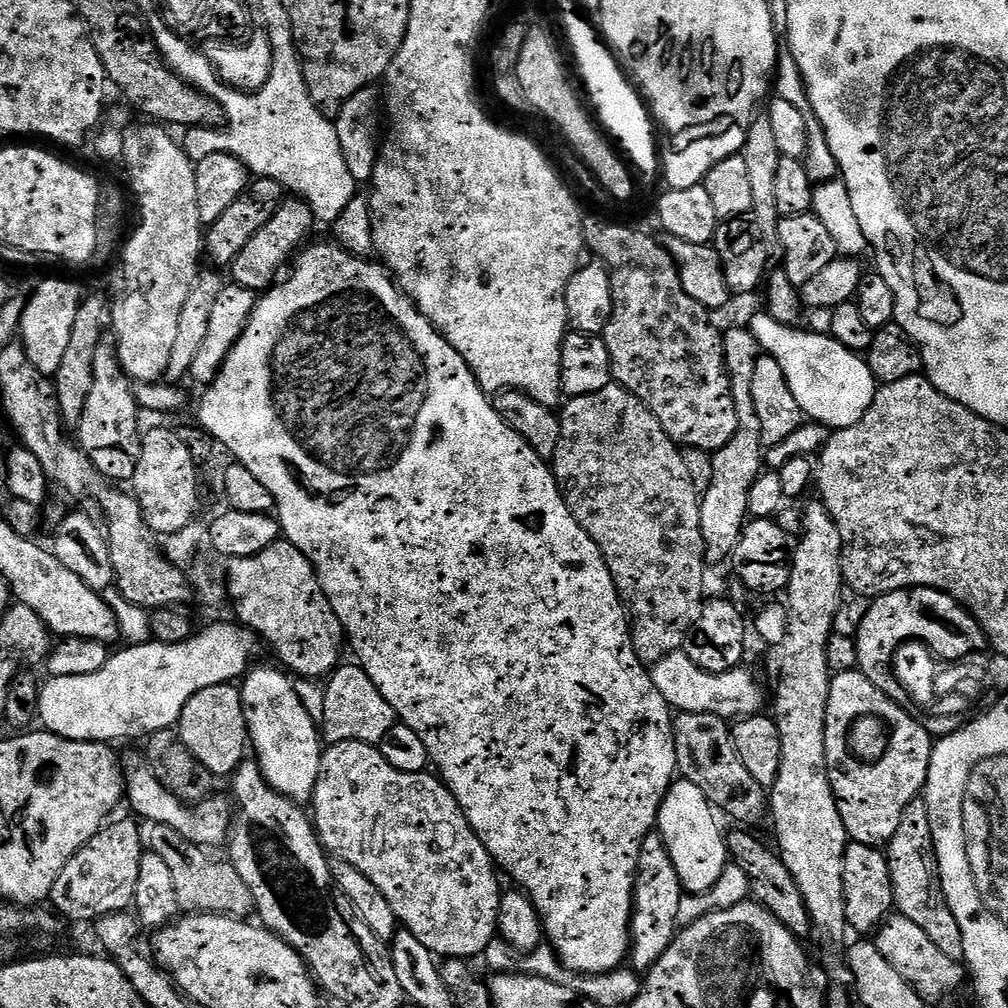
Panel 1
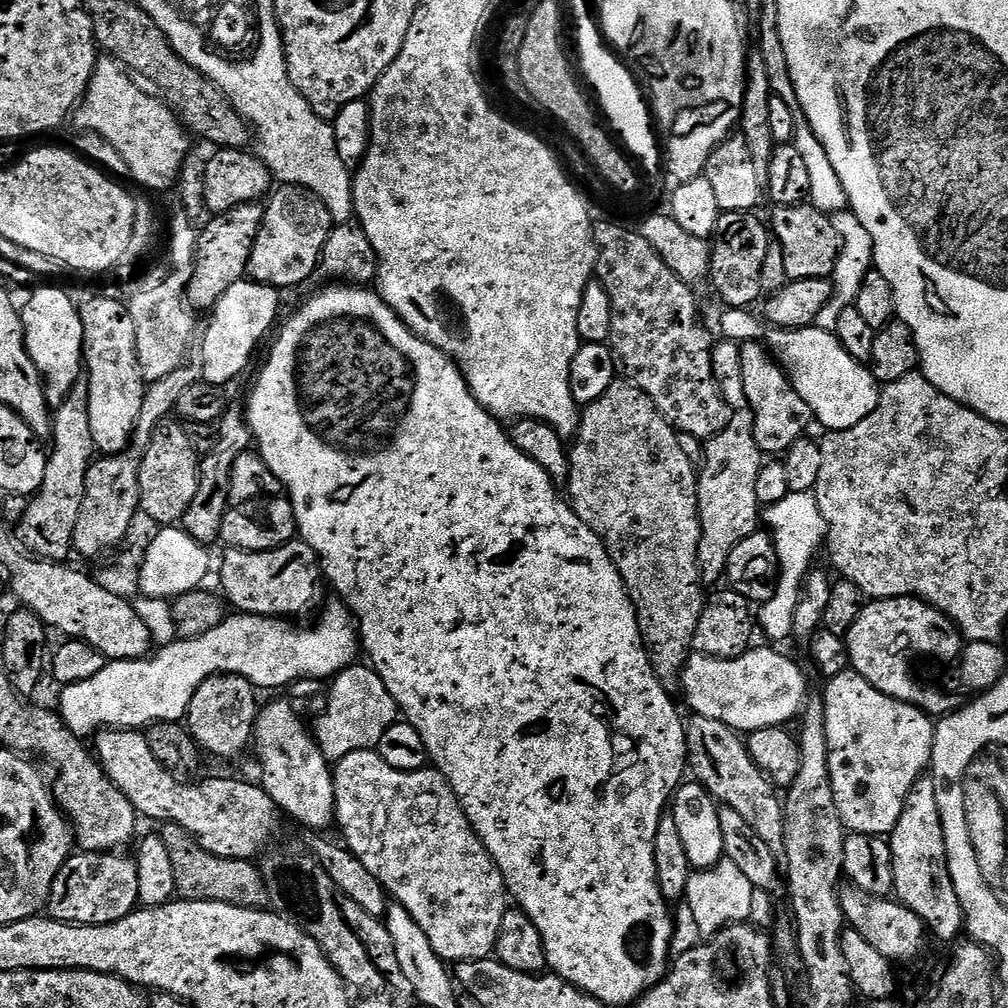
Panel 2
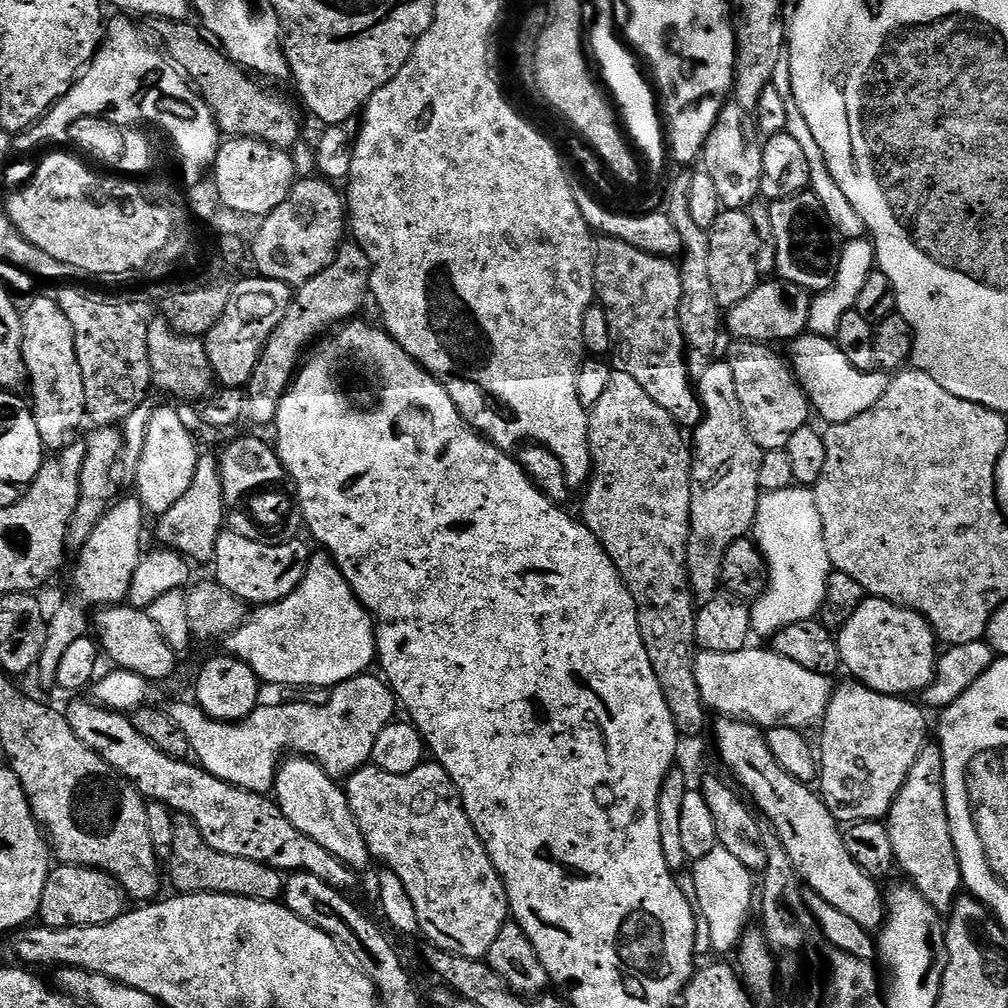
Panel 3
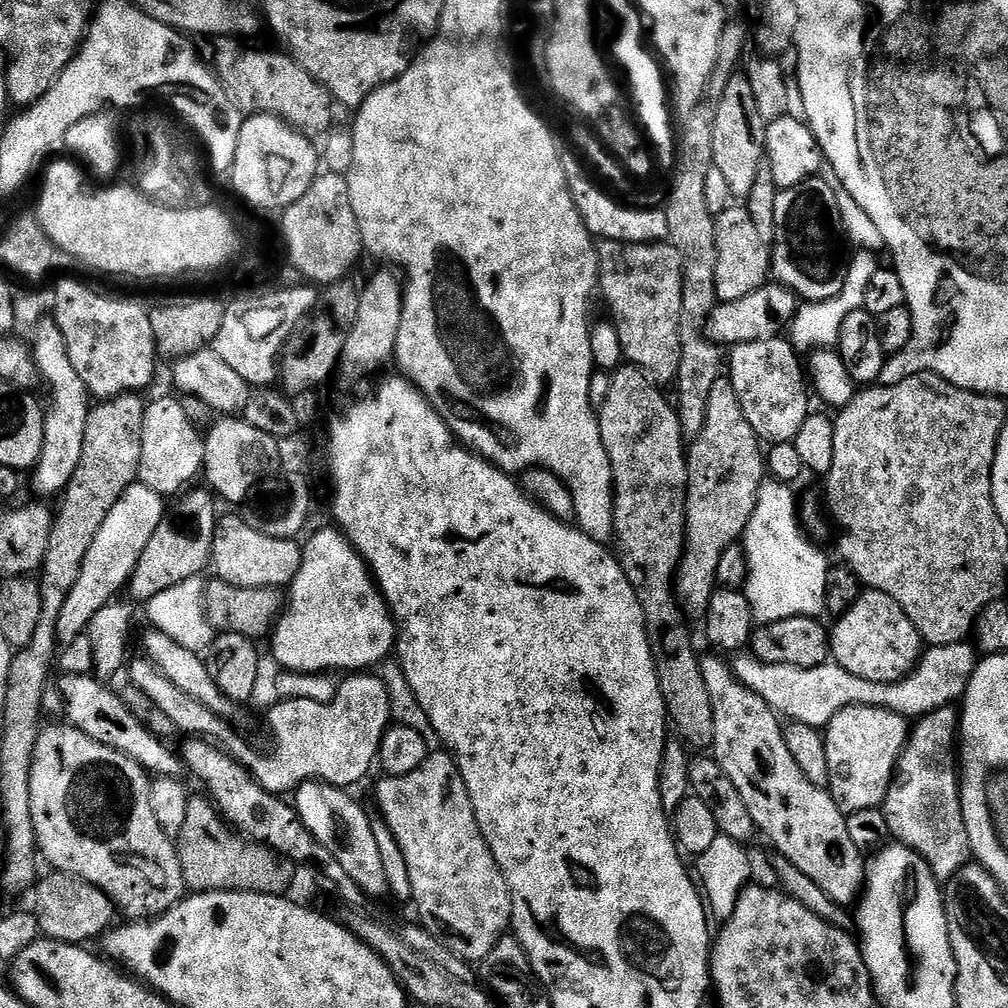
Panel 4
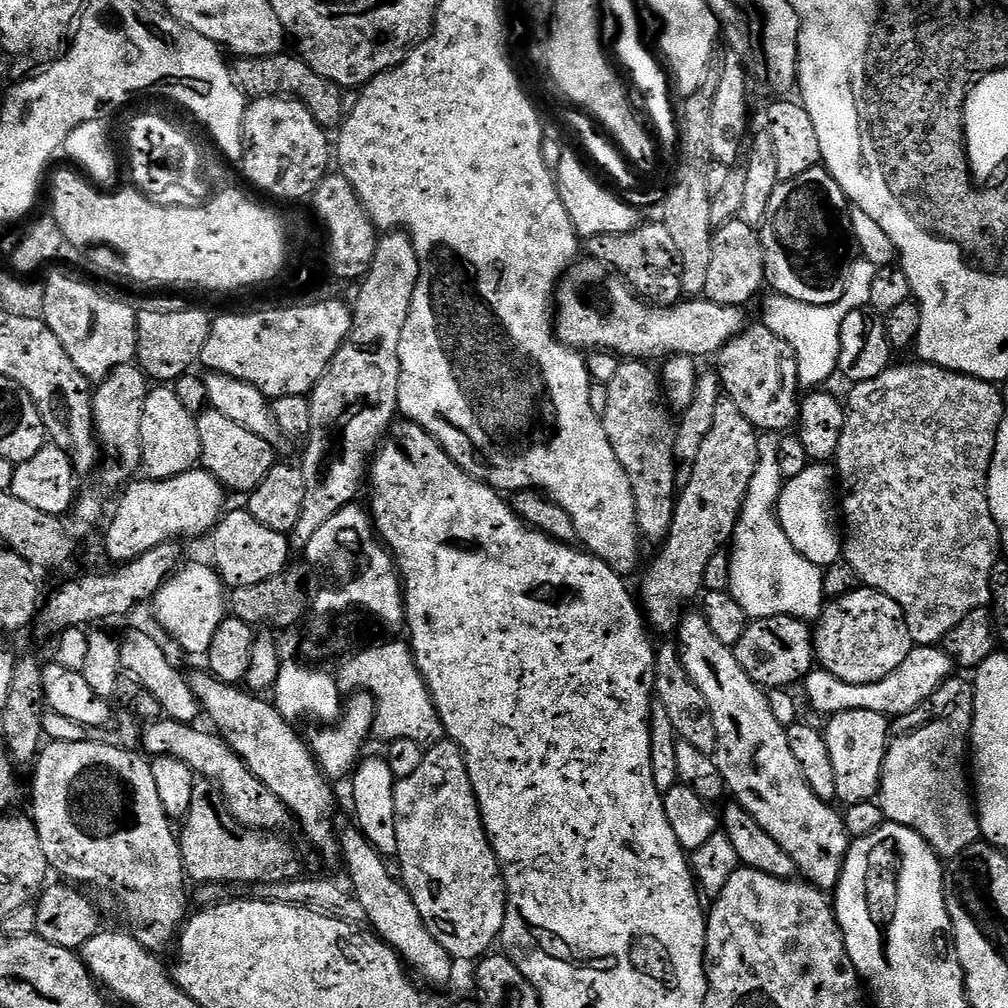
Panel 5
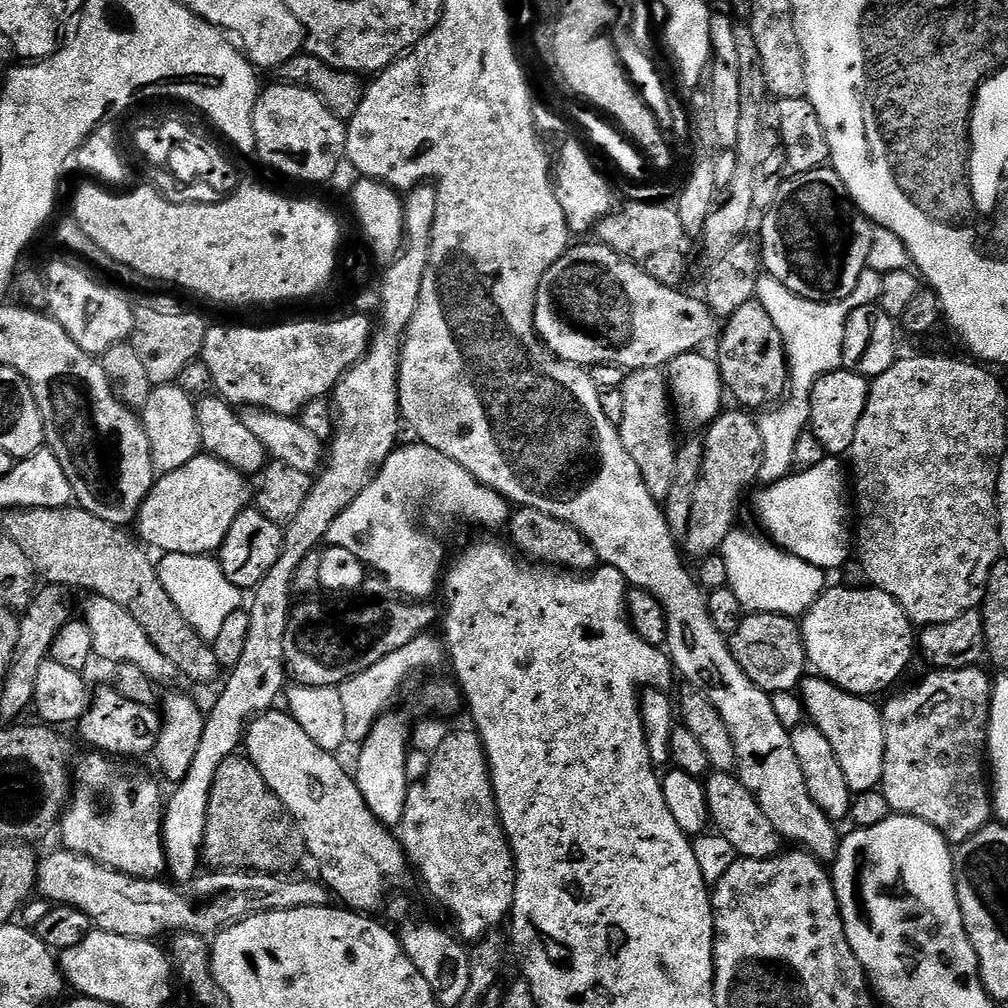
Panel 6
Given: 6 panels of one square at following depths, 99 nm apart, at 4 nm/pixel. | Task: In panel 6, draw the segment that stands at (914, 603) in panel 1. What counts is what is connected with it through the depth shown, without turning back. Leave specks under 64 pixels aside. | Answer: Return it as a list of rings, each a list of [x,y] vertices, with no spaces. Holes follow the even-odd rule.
[[[837,586],[837,588],[829,587],[827,590],[820,593],[820,597],[816,599],[808,607],[807,612],[804,613],[802,619],[799,621],[800,633],[804,639],[804,655],[806,657],[807,663],[812,664],[814,667],[815,675],[819,676],[822,680],[828,680],[834,686],[838,686],[843,692],[849,692],[855,696],[863,696],[865,698],[875,697],[875,692],[887,693],[888,687],[891,684],[896,684],[900,680],[900,675],[908,668],[908,663],[912,660],[912,652],[914,656],[914,632],[912,636],[912,631],[914,631],[914,625],[911,620],[908,619],[908,615],[902,610],[902,606],[898,606],[898,602],[894,602],[894,598],[890,598],[890,594],[886,594],[882,590],[878,590],[874,587],[867,588],[846,588],[843,586]]]

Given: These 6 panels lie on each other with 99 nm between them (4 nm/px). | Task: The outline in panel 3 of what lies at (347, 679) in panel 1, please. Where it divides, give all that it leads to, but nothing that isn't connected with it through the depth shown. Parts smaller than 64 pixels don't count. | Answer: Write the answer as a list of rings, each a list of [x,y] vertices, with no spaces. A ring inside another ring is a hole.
[[[365,674],[362,676],[356,676],[353,680],[348,680],[344,684],[337,684],[332,689],[332,697],[330,702],[325,705],[314,705],[307,702],[300,702],[300,704],[267,704],[267,702],[261,703],[245,720],[235,720],[234,723],[222,722],[221,720],[215,720],[200,709],[199,704],[195,702],[189,702],[189,704],[172,704],[167,705],[166,711],[170,714],[170,718],[174,718],[174,722],[182,729],[182,734],[186,734],[186,739],[190,742],[192,747],[191,755],[194,757],[195,763],[199,764],[204,771],[214,774],[214,778],[218,778],[222,782],[227,784],[233,784],[235,788],[241,788],[247,792],[253,792],[259,796],[271,793],[276,787],[276,774],[280,770],[282,761],[289,754],[295,754],[300,758],[307,758],[309,760],[315,760],[321,768],[326,770],[326,774],[331,776],[333,780],[340,782],[345,778],[355,774],[359,768],[365,767],[371,761],[374,754],[374,742],[378,742],[378,734],[382,734],[382,730],[386,730],[388,724],[393,723],[394,717],[392,716],[398,712],[398,701],[391,688],[379,675],[372,676],[373,674]]]

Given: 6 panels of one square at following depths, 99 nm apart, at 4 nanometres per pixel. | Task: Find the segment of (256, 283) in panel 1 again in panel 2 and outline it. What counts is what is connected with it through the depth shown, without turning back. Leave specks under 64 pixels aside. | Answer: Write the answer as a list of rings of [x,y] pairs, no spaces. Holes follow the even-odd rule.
[[[296,184],[277,187],[267,197],[264,204],[262,230],[258,230],[258,238],[252,247],[250,262],[248,263],[248,276],[257,284],[270,284],[277,290],[296,288],[299,284],[306,283],[311,276],[317,275],[322,246],[326,246],[326,238],[330,234],[332,225],[332,215],[330,210],[326,208],[326,202],[322,202],[322,198],[318,198],[310,190],[300,188]]]

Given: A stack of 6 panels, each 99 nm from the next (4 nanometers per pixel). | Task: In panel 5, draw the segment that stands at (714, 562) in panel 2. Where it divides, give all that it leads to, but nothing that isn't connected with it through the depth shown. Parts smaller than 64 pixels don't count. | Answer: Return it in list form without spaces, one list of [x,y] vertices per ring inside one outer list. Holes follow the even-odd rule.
[[[721,399],[720,405],[714,410],[714,426],[710,426],[710,434],[706,434],[706,442],[702,442],[702,450],[692,465],[692,477],[688,486],[679,493],[676,501],[676,513],[672,515],[672,530],[663,541],[664,553],[656,560],[656,565],[648,572],[644,585],[638,591],[638,603],[647,627],[653,633],[661,632],[664,638],[671,634],[679,633],[680,624],[689,611],[692,599],[699,597],[704,592],[704,579],[706,566],[714,554],[718,554],[731,541],[736,533],[736,523],[740,520],[740,511],[744,505],[746,494],[750,490],[750,478],[754,478],[754,470],[760,461],[758,450],[758,432],[752,423],[745,418],[742,410],[734,406],[730,399]]]

